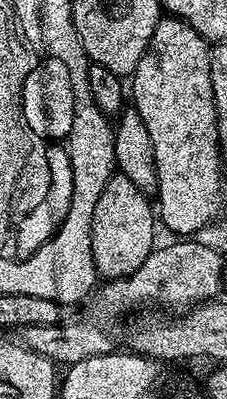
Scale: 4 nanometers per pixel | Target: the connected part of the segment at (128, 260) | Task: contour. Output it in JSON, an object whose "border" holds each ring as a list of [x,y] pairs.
{"border":[[[118,174],[111,177],[105,190],[101,190],[101,198],[97,198],[97,207],[93,209],[93,262],[96,273],[104,281],[133,274],[156,247],[157,212],[152,201],[150,204],[147,200],[150,200],[148,193]]]}

